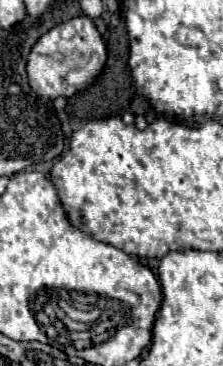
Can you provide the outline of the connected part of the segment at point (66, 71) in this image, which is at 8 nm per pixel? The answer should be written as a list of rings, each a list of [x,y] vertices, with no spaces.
[[[87,16],[71,18],[45,32],[33,44],[27,56],[29,86],[41,98],[49,98],[49,100],[55,100],[59,96],[69,98],[75,92],[81,92],[81,88],[89,86],[101,74],[105,60],[107,60],[105,42],[99,30],[95,28],[93,20]]]

